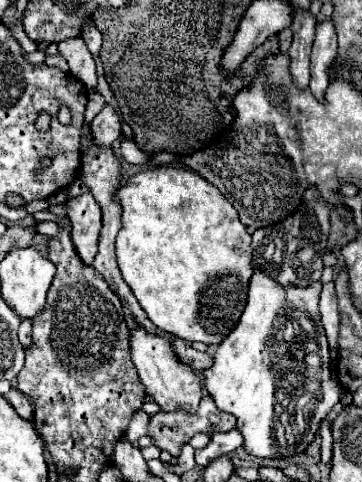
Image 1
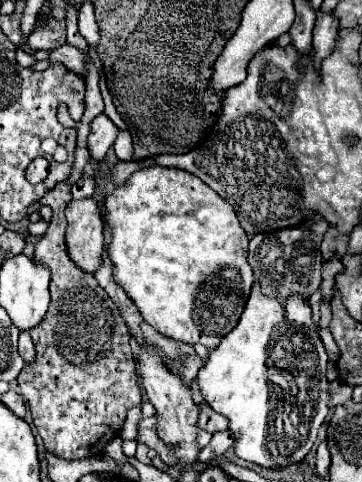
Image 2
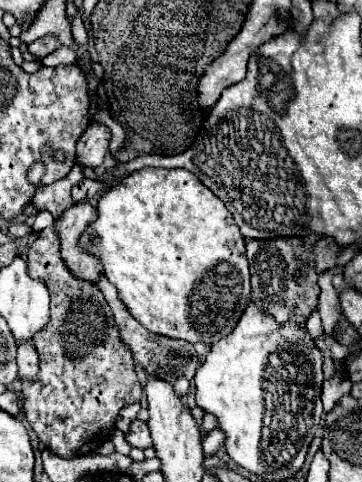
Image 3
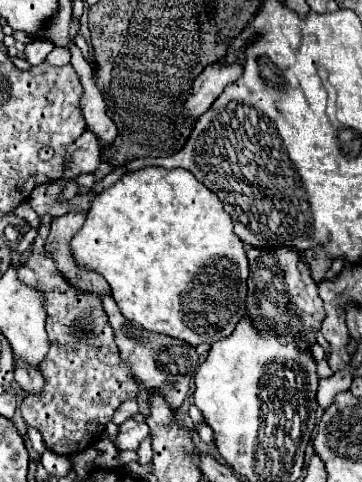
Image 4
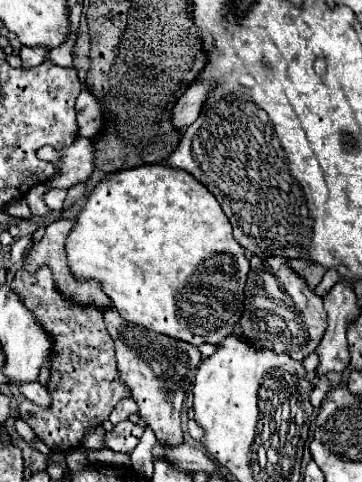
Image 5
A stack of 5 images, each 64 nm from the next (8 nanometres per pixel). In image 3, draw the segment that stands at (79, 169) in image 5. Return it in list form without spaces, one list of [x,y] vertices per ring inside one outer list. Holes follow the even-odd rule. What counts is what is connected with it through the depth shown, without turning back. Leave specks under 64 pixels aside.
[[[90,124],[76,144],[74,164],[82,168],[98,168],[108,152],[108,128],[102,124]]]

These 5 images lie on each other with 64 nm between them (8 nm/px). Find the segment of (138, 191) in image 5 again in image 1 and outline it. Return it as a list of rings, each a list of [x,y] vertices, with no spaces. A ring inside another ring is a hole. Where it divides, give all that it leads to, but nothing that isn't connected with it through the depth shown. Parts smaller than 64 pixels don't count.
[[[158,166],[134,174],[118,188],[116,202],[122,208],[122,228],[116,236],[118,268],[146,316],[160,330],[176,338],[218,346],[238,324],[254,274],[250,234],[244,224],[240,224],[236,208],[202,176],[188,168],[174,166]]]

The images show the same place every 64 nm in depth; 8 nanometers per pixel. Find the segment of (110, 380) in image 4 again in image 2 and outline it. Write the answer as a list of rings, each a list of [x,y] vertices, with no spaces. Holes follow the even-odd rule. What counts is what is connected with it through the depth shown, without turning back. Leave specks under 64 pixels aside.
[[[67,6],[66,28],[67,42],[87,57],[86,109],[81,121],[74,122],[65,104],[58,108],[59,122],[64,127],[77,129],[76,160],[70,178],[58,182],[40,198],[40,204],[54,206],[56,212],[52,216],[52,222],[48,224],[46,234],[34,244],[32,260],[50,270],[52,302],[42,324],[32,328],[30,332],[36,346],[36,362],[22,368],[18,376],[18,388],[30,408],[32,422],[38,428],[46,450],[64,460],[80,460],[102,454],[104,446],[120,432],[126,412],[132,406],[140,404],[142,390],[132,358],[128,328],[124,328],[124,320],[120,320],[116,304],[112,304],[106,292],[96,284],[94,274],[80,272],[80,268],[76,268],[76,264],[68,260],[64,248],[64,206],[72,200],[70,188],[82,176],[82,168],[86,166],[86,162],[90,162],[87,149],[90,124],[104,111],[99,90],[99,73],[89,55],[87,41],[78,32],[78,11],[72,6]]]

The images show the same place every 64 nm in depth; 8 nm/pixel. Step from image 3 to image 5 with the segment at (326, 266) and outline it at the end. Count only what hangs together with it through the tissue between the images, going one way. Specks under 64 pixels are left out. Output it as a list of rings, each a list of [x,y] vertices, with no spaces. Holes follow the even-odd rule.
[[[289,260],[288,265],[300,278],[304,278],[304,280],[308,282],[308,286],[310,286],[312,290],[320,284],[320,280],[322,280],[322,276],[324,276],[324,272],[326,272],[322,266],[316,266],[316,264],[304,262],[304,260]]]

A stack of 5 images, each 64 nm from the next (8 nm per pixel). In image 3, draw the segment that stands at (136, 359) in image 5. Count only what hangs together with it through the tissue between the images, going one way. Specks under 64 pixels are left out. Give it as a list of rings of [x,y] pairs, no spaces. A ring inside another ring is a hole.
[[[100,276],[98,288],[104,294],[104,298],[106,298],[106,302],[108,302],[110,310],[112,310],[116,328],[120,332],[120,340],[122,340],[122,344],[126,344],[132,350],[132,358],[136,360],[136,364],[140,364],[146,374],[156,376],[156,378],[160,376],[162,380],[170,382],[174,386],[174,392],[178,396],[186,396],[188,386],[190,386],[190,382],[192,382],[192,378],[194,378],[200,362],[196,358],[186,360],[186,354],[184,356],[176,356],[176,340],[174,338],[148,332],[142,324],[136,324],[136,320],[132,320],[132,316],[128,316],[128,312],[124,312],[124,306],[120,304],[120,298],[116,296],[116,288],[112,288],[112,284],[108,284],[108,280],[104,276]]]

